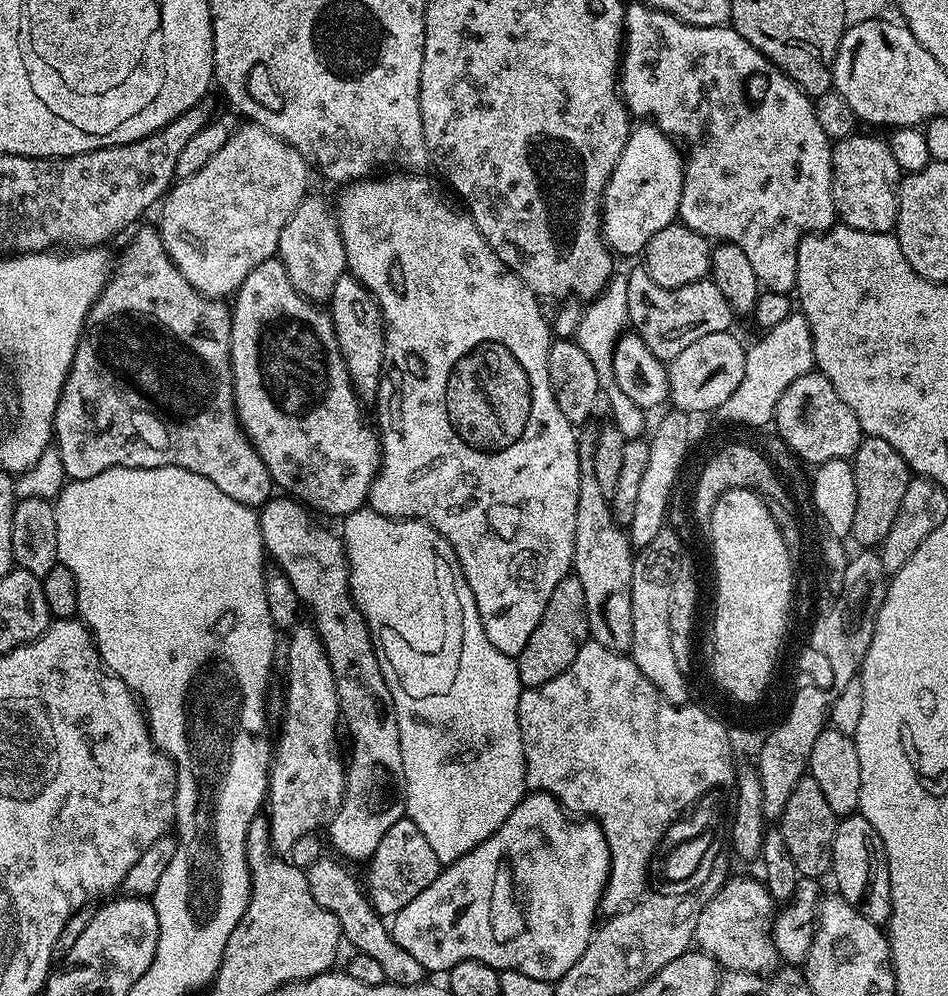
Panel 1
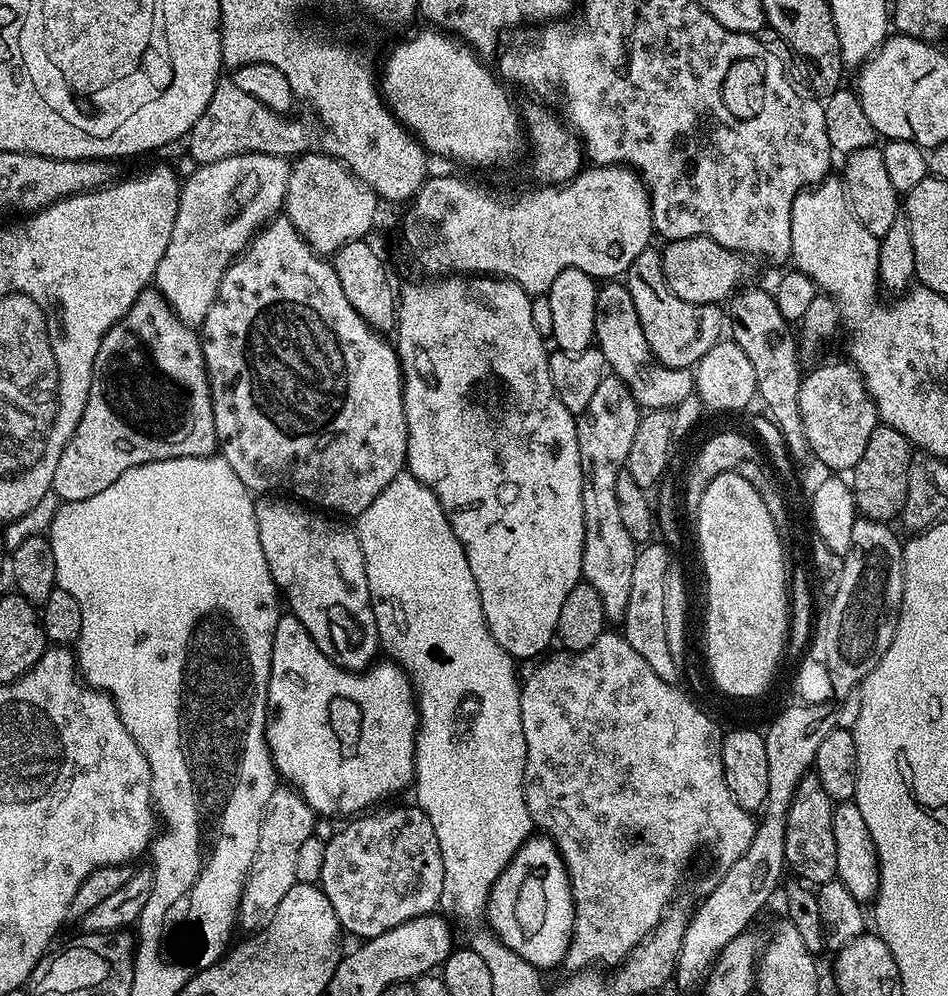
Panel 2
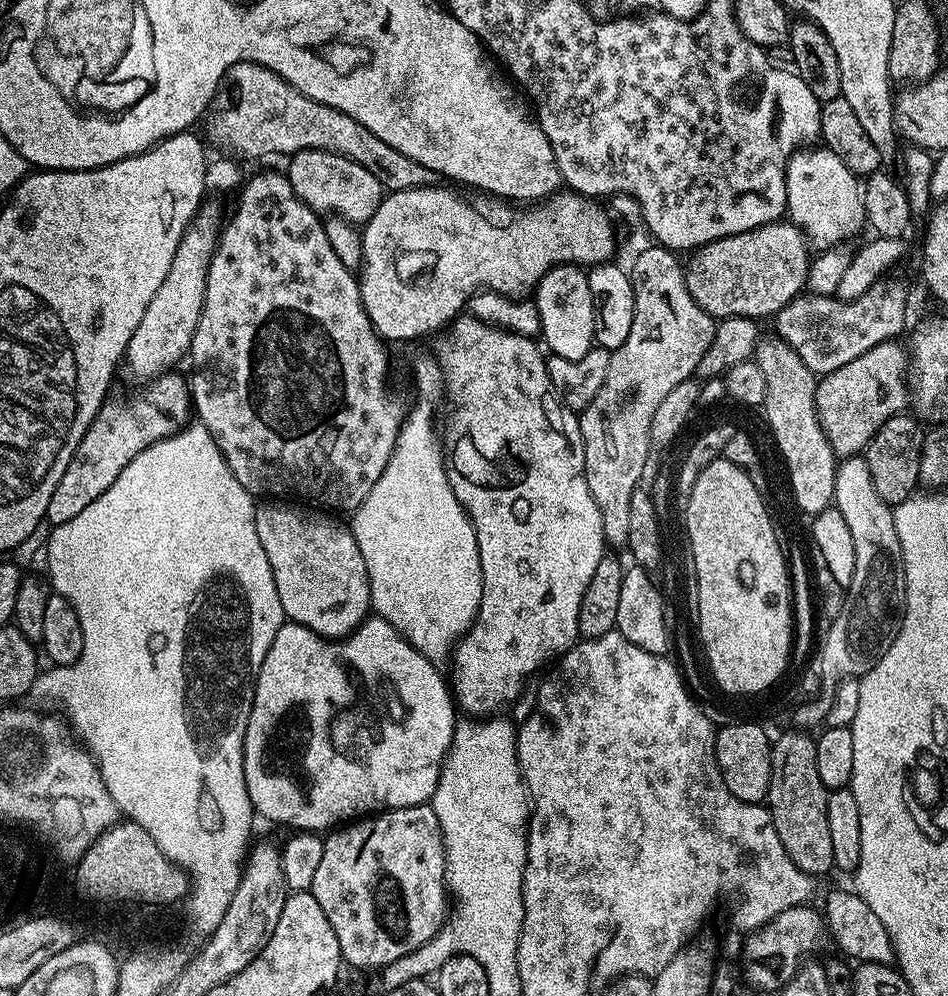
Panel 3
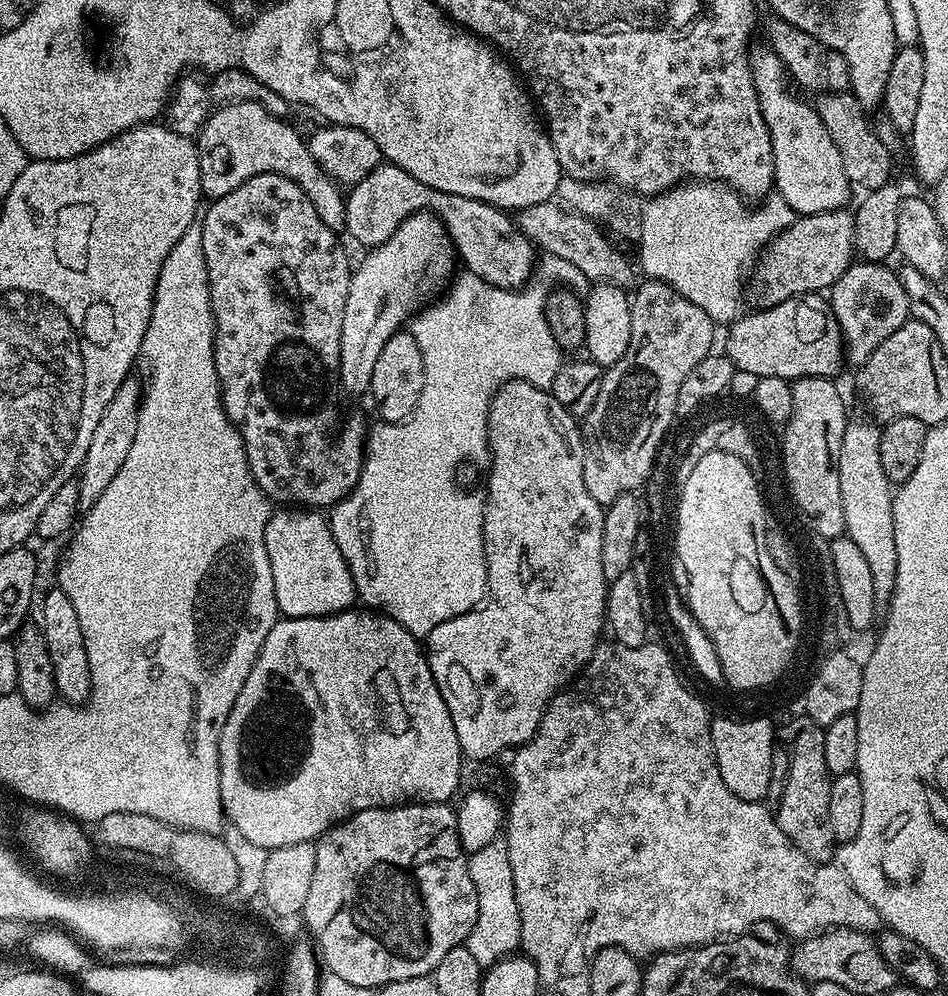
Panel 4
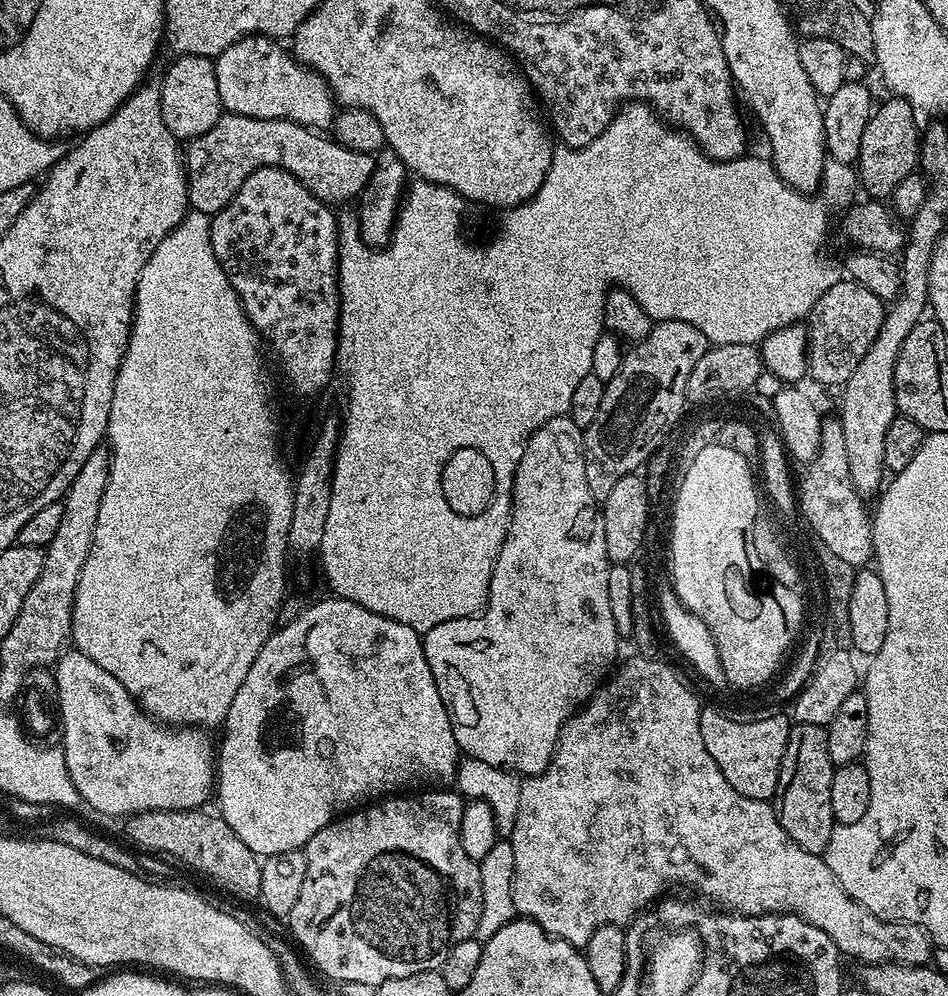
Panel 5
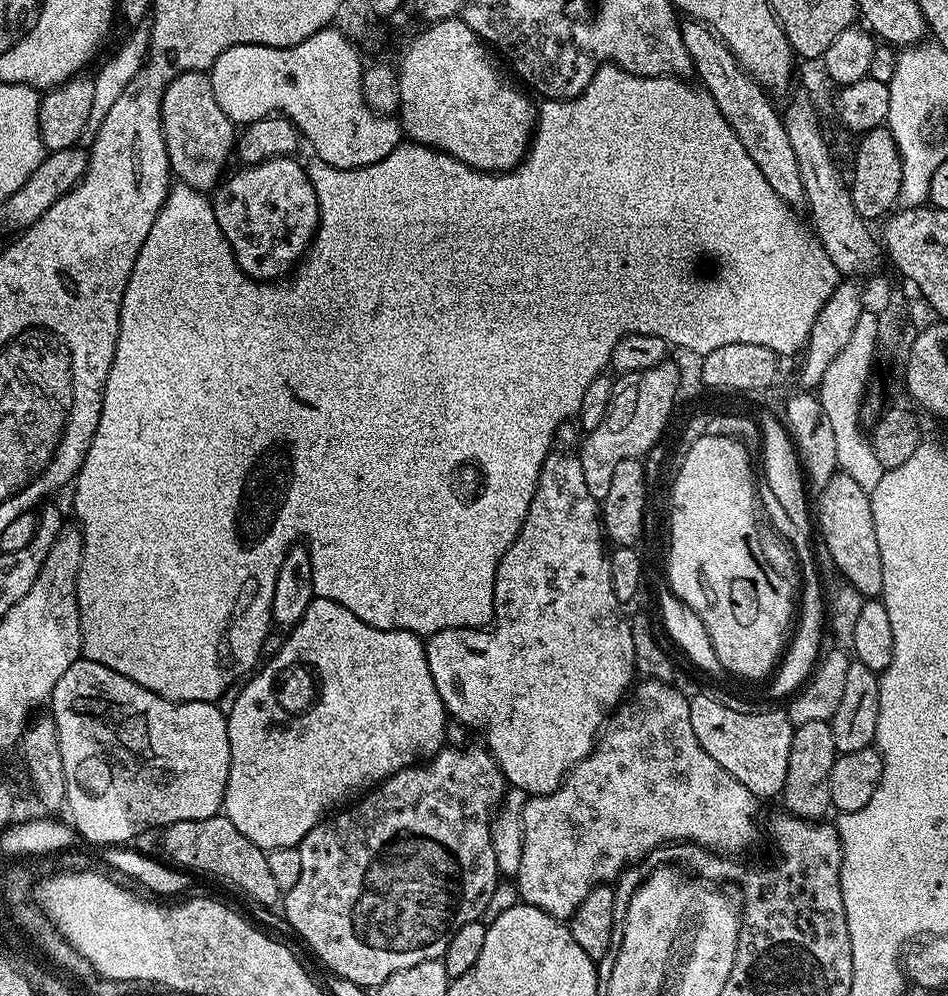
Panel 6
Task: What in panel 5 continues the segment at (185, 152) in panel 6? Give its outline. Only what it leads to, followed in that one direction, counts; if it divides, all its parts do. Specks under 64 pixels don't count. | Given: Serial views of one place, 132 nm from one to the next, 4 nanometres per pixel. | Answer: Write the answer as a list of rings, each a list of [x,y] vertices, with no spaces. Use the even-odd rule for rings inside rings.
[[[224,114],[208,133],[191,141],[186,148],[186,175],[188,178],[188,203],[191,211],[201,212],[209,218],[222,211],[234,198],[234,194],[242,186],[250,174],[259,168],[284,168],[314,198],[318,198],[323,204],[337,206],[347,200],[354,201],[364,192],[371,182],[372,174],[376,171],[377,157],[366,152],[356,152],[352,148],[337,142],[335,139],[327,140],[324,134],[311,128],[305,128],[302,124],[296,124],[293,120],[263,120],[262,118],[250,118],[249,116],[237,116]]]

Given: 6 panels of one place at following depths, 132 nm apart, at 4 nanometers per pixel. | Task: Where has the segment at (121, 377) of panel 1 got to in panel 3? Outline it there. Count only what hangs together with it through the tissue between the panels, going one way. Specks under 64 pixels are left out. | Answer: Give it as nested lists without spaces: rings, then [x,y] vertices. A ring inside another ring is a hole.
[[[179,371],[163,372],[155,380],[149,380],[137,396],[129,400],[105,399],[98,414],[90,422],[82,442],[78,442],[78,450],[70,458],[70,466],[66,466],[66,474],[54,486],[54,494],[50,494],[50,506],[46,517],[49,525],[70,522],[77,514],[82,514],[94,498],[106,494],[110,486],[130,466],[139,452],[157,444],[167,436],[174,435],[193,419],[192,389],[189,381],[179,376]]]

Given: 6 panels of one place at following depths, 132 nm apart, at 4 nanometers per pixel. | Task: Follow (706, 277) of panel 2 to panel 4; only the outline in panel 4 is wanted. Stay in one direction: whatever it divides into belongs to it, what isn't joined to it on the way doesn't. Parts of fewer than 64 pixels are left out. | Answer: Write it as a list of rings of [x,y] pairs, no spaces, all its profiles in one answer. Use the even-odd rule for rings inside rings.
[[[851,211],[819,212],[793,219],[760,253],[746,284],[747,295],[756,299],[757,309],[768,309],[791,296],[823,293],[854,263],[855,246],[856,217]]]

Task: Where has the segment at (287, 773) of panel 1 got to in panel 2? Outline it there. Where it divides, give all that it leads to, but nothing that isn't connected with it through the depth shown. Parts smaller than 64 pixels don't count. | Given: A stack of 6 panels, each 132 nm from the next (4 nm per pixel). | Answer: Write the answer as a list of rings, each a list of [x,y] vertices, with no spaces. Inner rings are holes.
[[[278,786],[270,794],[270,802],[262,814],[258,830],[258,850],[254,850],[254,862],[240,895],[240,909],[236,912],[239,927],[244,927],[245,933],[255,934],[266,927],[274,918],[274,910],[278,910],[278,902],[282,902],[286,893],[296,885],[292,863],[294,858],[298,858],[302,842],[317,831],[316,820],[317,813],[291,787]]]

